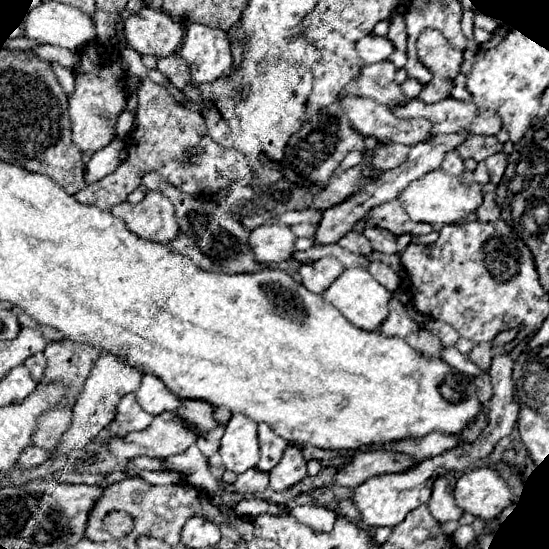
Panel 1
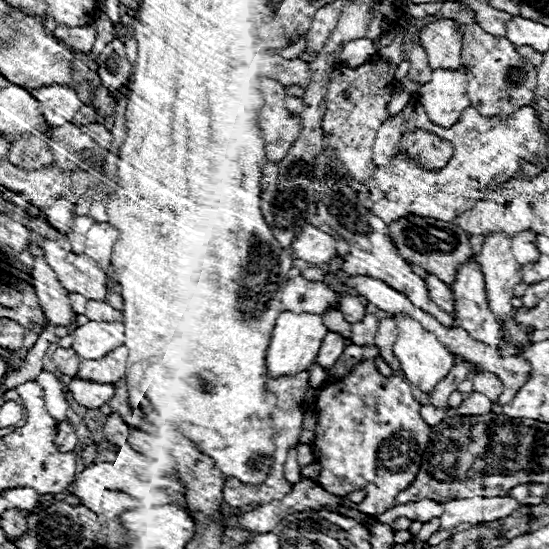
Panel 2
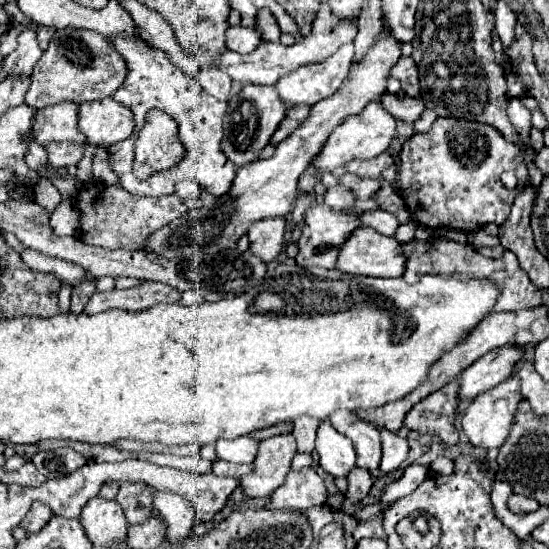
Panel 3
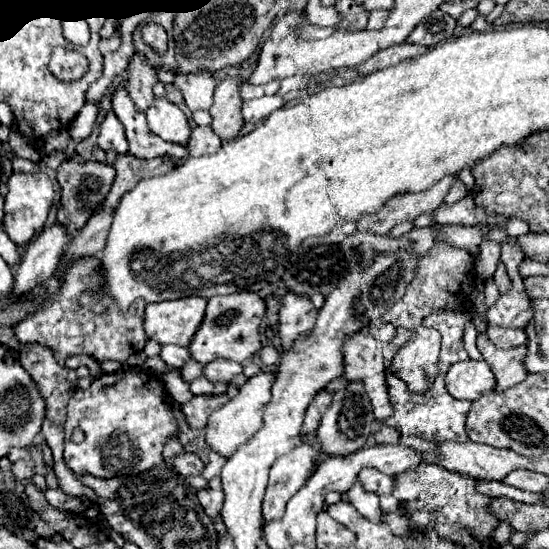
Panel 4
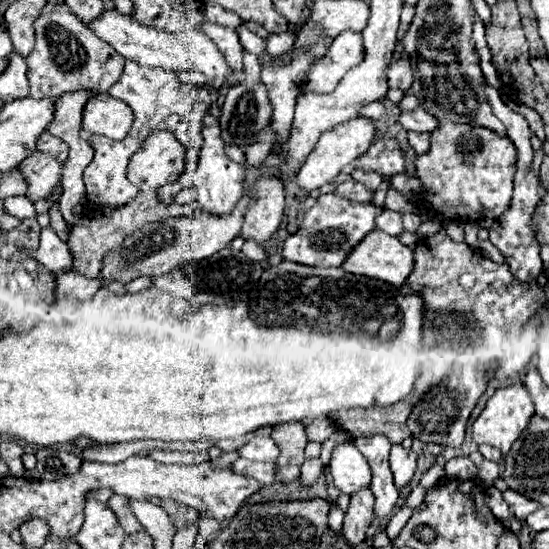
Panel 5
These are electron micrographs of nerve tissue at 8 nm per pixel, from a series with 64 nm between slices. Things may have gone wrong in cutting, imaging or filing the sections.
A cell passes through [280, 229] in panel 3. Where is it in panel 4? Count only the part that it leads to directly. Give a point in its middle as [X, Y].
[295, 319]

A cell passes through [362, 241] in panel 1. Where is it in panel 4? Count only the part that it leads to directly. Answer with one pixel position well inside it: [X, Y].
[219, 371]

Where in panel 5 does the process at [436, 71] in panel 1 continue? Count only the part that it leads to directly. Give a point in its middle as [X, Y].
[291, 7]

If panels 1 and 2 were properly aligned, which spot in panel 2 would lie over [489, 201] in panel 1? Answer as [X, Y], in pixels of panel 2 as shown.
[444, 413]

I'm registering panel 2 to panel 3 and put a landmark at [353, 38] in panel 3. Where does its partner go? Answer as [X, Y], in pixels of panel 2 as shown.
[514, 357]

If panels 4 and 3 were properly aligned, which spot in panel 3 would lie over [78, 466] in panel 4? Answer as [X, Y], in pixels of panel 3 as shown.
[513, 146]

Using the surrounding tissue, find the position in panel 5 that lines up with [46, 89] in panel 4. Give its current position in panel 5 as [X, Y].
[452, 515]

